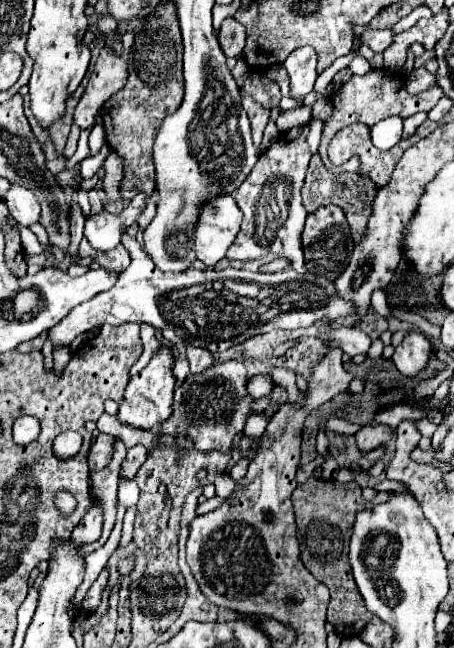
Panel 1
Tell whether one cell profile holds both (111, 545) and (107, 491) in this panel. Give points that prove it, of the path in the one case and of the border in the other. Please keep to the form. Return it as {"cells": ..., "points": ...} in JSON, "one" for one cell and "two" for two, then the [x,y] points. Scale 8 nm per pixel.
{"cells":"two","points":[[85,557],[89,556],[93,551],[100,549],[107,542],[107,539],[109,538],[109,535],[111,534],[113,527],[115,526],[118,504]]}

